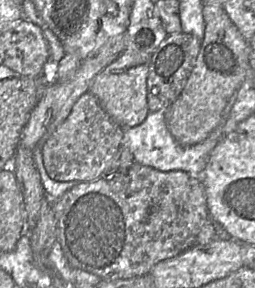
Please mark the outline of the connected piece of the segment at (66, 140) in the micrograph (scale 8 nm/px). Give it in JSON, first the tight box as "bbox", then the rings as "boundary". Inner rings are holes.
{"bbox":[42,92,125,182],"boundary":[[[90,92],[74,104],[69,116],[42,145],[42,159],[48,176],[58,182],[88,182],[105,176],[122,146],[125,128],[115,123]]]}

